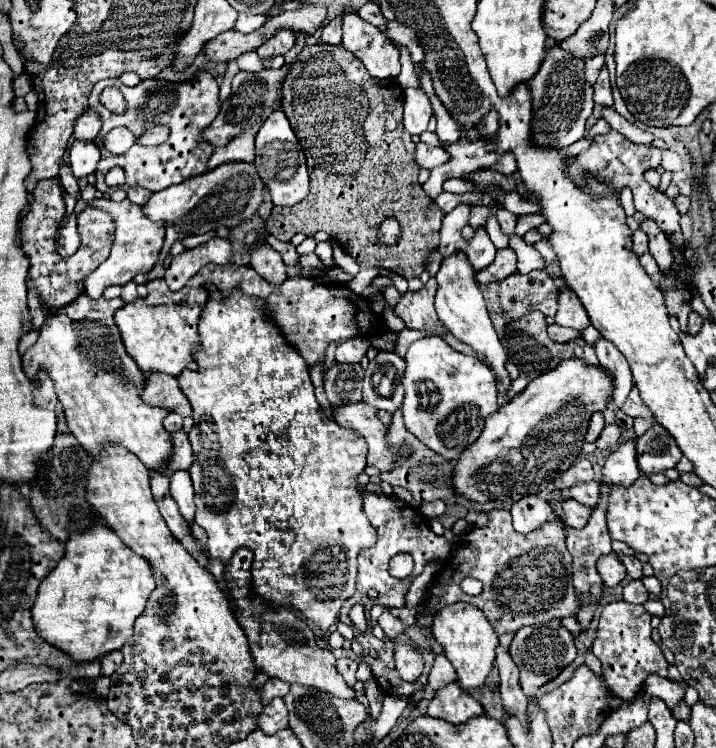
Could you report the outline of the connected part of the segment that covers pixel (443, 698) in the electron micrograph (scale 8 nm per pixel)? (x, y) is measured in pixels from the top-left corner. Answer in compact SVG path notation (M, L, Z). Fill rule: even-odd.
M448 684L446 688L440 688L434 696L434 700L428 706L428 716L446 720L454 726L468 722L474 716L482 716L484 708L482 704L464 692L458 684Z

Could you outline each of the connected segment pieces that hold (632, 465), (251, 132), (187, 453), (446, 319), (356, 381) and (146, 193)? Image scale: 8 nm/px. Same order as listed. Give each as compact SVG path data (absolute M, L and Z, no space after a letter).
M624 442L616 452L612 452L602 466L602 480L610 482L610 486L632 486L640 478L640 470L636 464L634 442Z
M264 114L264 118L260 118L260 122L256 126L244 130L244 134L232 138L232 142L228 142L228 146L214 148L212 158L208 160L208 170L216 168L220 164L228 164L228 162L254 162L254 138L266 118L268 118L268 114Z
M178 430L172 434L172 462L168 462L168 472L172 470L188 470L192 464L192 448L186 432Z
M454 252L450 256L446 256L442 260L442 266L436 274L436 282L438 282L438 292L436 292L436 312L440 322L464 344L468 344L472 350L476 350L478 354L484 354L490 362L490 368L494 370L496 378L498 378L498 392L506 394L510 388L510 378L508 372L504 368L508 356L496 336L496 330L490 322L482 292L478 288L478 282L474 278L472 266L468 264L468 258L464 252Z
M334 362L324 372L324 390L332 406L340 406L344 402L360 402L362 400L362 378L364 370L360 364L344 366Z
M142 186L128 188L128 190L126 190L126 194L128 194L128 200L130 200L130 202L134 202L134 204L138 204L138 206L142 206L142 204L152 196L152 192L150 192L150 190L144 190Z

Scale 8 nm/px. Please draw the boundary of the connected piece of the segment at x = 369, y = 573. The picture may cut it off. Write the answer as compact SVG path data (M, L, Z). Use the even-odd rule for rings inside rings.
M366 492L366 494L364 494L364 512L366 512L370 524L376 528L378 540L376 540L376 544L374 544L372 548L362 550L362 554L360 554L360 558L358 558L356 592L354 592L354 596L344 604L344 610L348 612L354 604L360 602L360 604L364 604L364 608L366 608L366 618L368 618L368 622L370 622L370 608L372 608L374 604L380 604L380 606L384 606L384 608L402 608L402 606L406 604L406 592L408 592L412 580L414 580L418 574L424 572L424 566L426 566L430 560L434 560L434 558L442 558L442 560L450 558L452 552L454 552L454 548L456 548L456 544L454 544L454 542L448 542L448 540L442 538L442 536L436 536L436 534L430 530L428 522L424 522L424 516L422 516L418 510L410 508L404 500L400 500L400 498L396 498L396 496L386 496L386 494L374 496L374 494L370 494L370 492ZM400 552L408 552L408 554L414 558L414 570L412 570L412 574L410 574L408 578L402 578L402 580L392 578L392 576L388 574L388 562L390 562L390 558L396 556L396 554L400 554ZM370 588L376 588L376 590L380 592L380 596L378 596L376 600L370 600L370 598L366 596L366 592L368 592Z

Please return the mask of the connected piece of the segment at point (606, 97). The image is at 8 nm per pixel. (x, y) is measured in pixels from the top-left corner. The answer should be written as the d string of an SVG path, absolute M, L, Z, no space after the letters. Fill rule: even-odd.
M608 68L600 72L596 84L594 84L594 102L600 106L614 106L612 100L612 90L610 90L610 80L608 80Z

